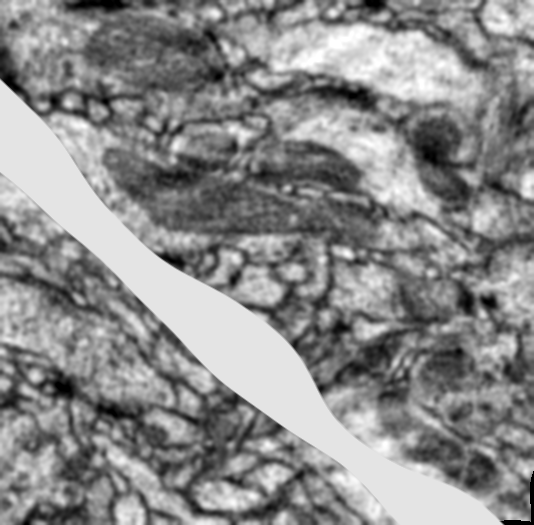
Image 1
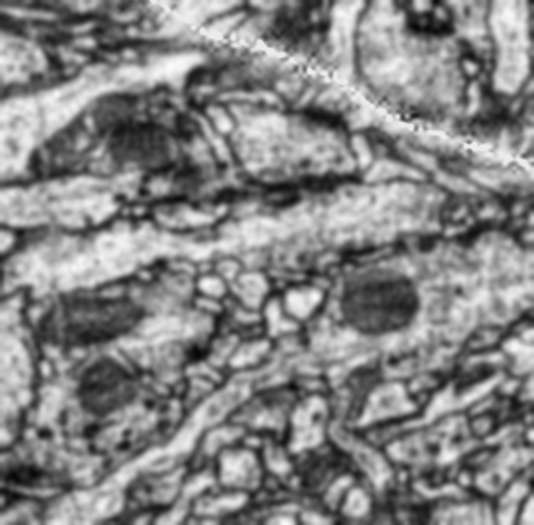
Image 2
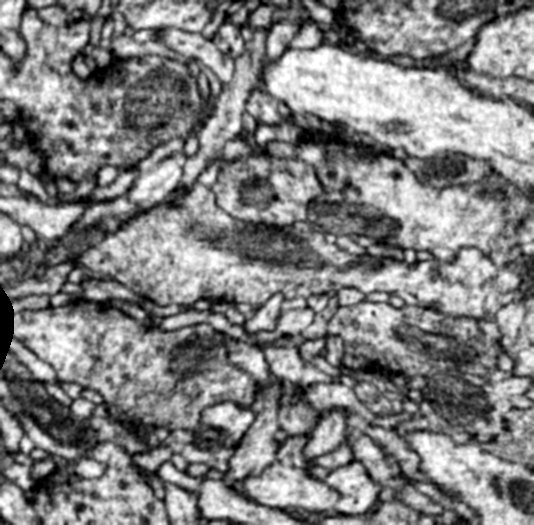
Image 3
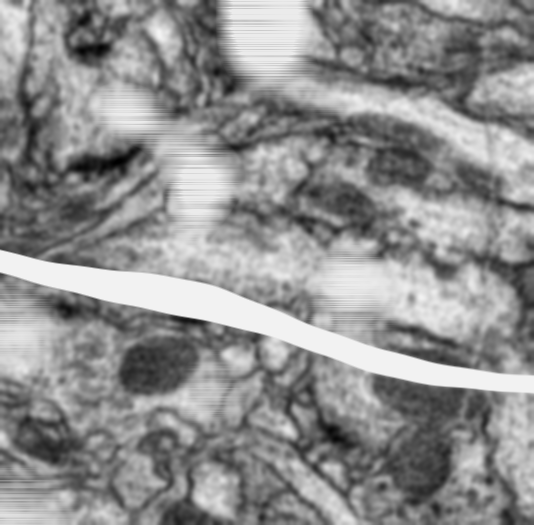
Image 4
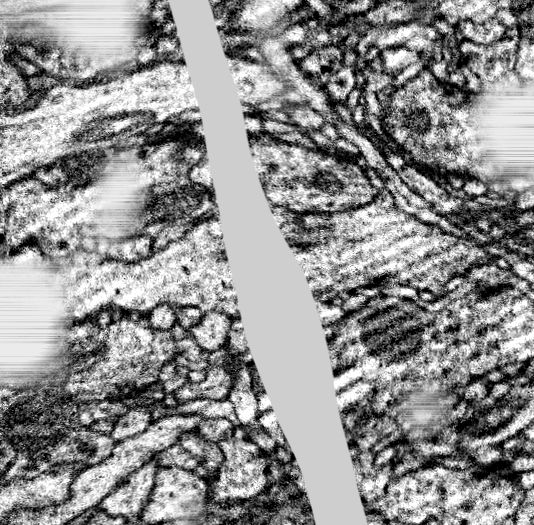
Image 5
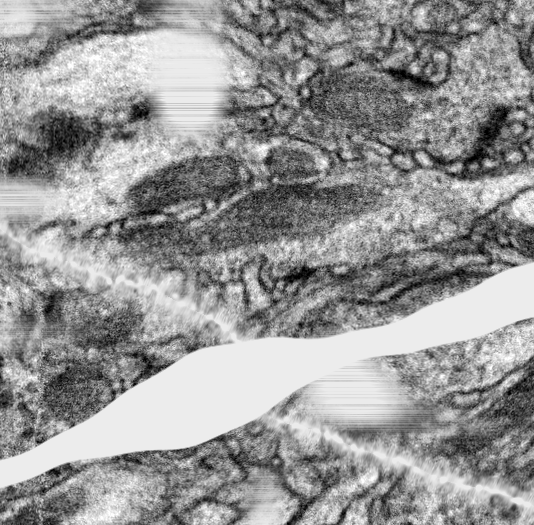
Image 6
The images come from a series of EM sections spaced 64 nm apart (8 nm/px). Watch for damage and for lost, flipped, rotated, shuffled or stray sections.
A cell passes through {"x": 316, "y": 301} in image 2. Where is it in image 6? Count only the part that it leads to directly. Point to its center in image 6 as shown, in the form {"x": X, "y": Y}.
{"x": 257, "y": 299}

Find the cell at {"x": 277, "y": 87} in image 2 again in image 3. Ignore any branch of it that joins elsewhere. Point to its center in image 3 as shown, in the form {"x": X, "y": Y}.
{"x": 267, "y": 108}

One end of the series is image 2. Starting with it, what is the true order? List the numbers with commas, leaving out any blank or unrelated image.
2, 4, 5, 3, 6, 1

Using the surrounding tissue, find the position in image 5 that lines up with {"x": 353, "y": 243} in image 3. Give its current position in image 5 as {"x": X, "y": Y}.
{"x": 164, "y": 236}

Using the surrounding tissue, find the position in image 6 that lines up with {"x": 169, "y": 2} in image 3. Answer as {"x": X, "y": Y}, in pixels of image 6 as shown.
{"x": 347, "y": 23}

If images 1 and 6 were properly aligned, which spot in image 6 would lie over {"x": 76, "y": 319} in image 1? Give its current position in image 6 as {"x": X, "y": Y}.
{"x": 386, "y": 317}

